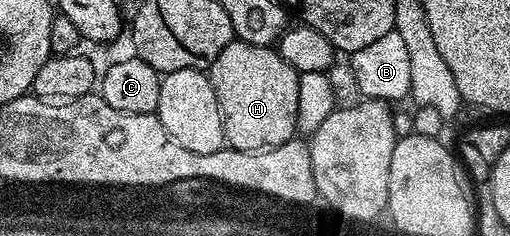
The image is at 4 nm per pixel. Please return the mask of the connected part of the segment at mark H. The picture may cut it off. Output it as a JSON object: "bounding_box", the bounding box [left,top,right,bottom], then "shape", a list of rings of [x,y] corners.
{"bounding_box":[209,40,299,150],"shape":[[[233,40],[213,60],[209,77],[223,117],[223,136],[233,150],[271,150],[297,134],[299,73],[280,56],[278,49]]]}

